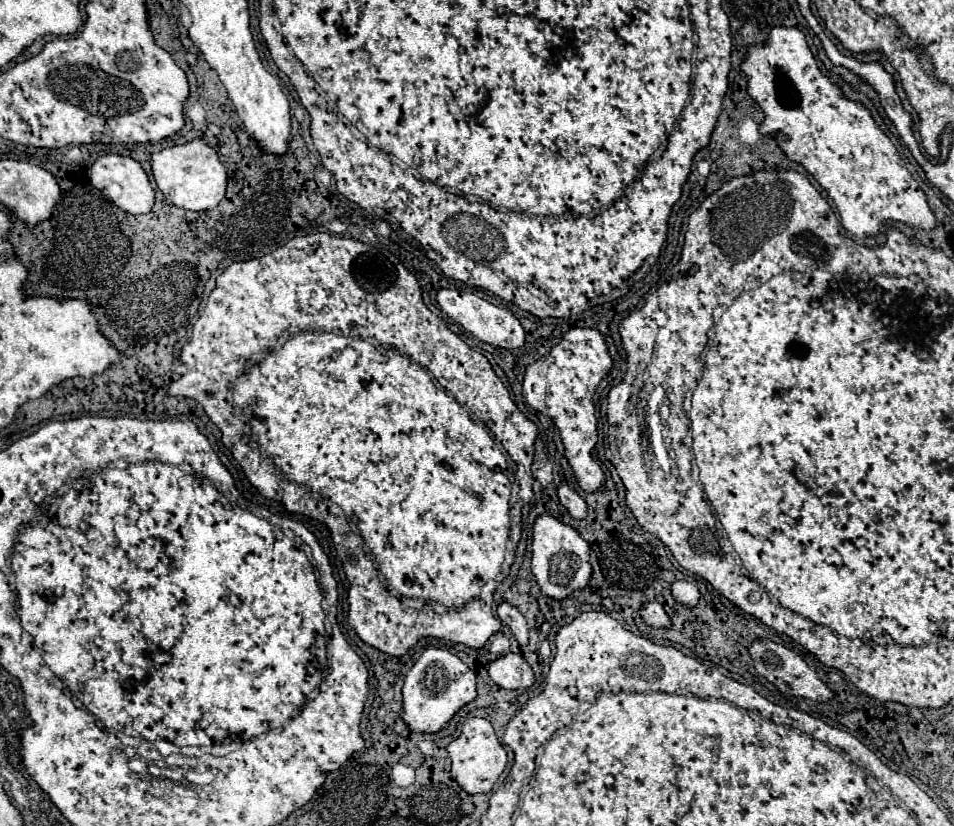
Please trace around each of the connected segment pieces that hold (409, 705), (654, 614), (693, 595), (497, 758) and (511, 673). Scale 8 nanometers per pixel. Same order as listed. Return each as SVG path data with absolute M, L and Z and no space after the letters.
M427 648L405 676L403 720L413 732L439 732L461 706L475 700L475 680L477 674L459 656L443 648Z
M655 602L645 604L645 606L641 608L641 616L643 616L643 620L645 620L647 624L651 624L651 626L657 626L657 628L669 626L669 616L665 614L665 610L663 610L661 604L655 604Z
M675 582L671 590L673 590L675 600L685 606L695 606L699 600L699 588L691 582Z
M467 718L461 734L453 742L447 744L447 752L453 762L453 776L455 776L457 784L469 794L491 792L499 774L507 766L507 752L499 744L491 722L485 718Z
M505 654L489 664L489 676L491 680L509 690L517 688L529 688L533 684L533 670L531 666L523 660L521 654Z

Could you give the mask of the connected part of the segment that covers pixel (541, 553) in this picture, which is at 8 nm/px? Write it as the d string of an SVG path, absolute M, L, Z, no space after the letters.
M541 514L533 524L533 560L531 570L543 594L563 600L569 592L577 588L585 588L591 578L591 564L589 564L589 544L581 538L581 534L563 524L555 516Z

